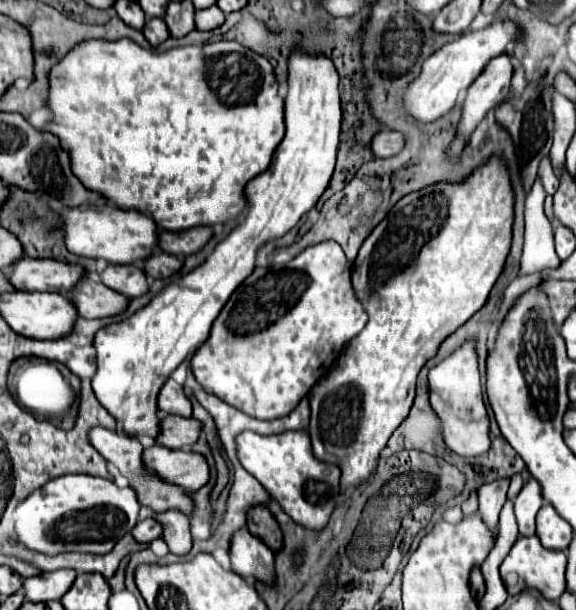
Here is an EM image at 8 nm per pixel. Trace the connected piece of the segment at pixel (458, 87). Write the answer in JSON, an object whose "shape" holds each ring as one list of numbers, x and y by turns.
{"shape":[[495,22,495,24,489,24,487,28,465,32,463,36,439,48,435,54,431,54,425,60,419,78,411,82,407,92,403,94,407,112,421,122,433,122,441,118,459,102,461,94,473,84,473,80,481,74,481,70,491,58,509,52,511,42,517,38,517,34,519,32,513,22]]}

